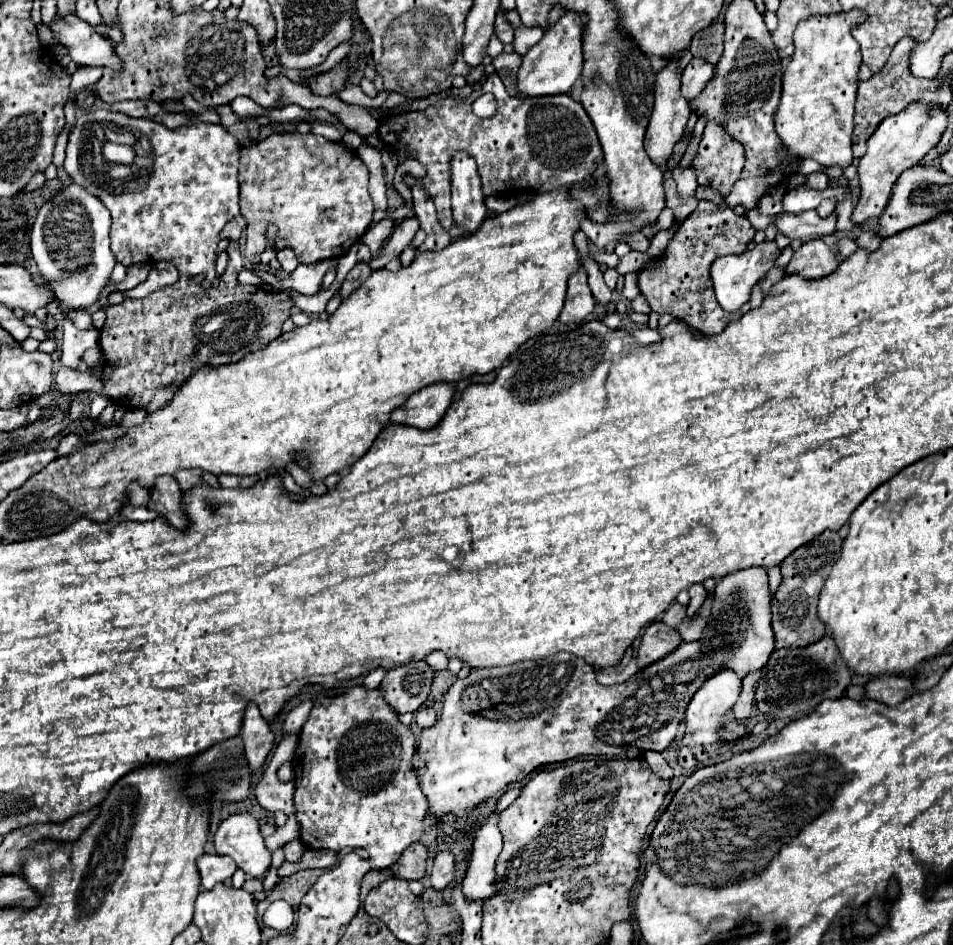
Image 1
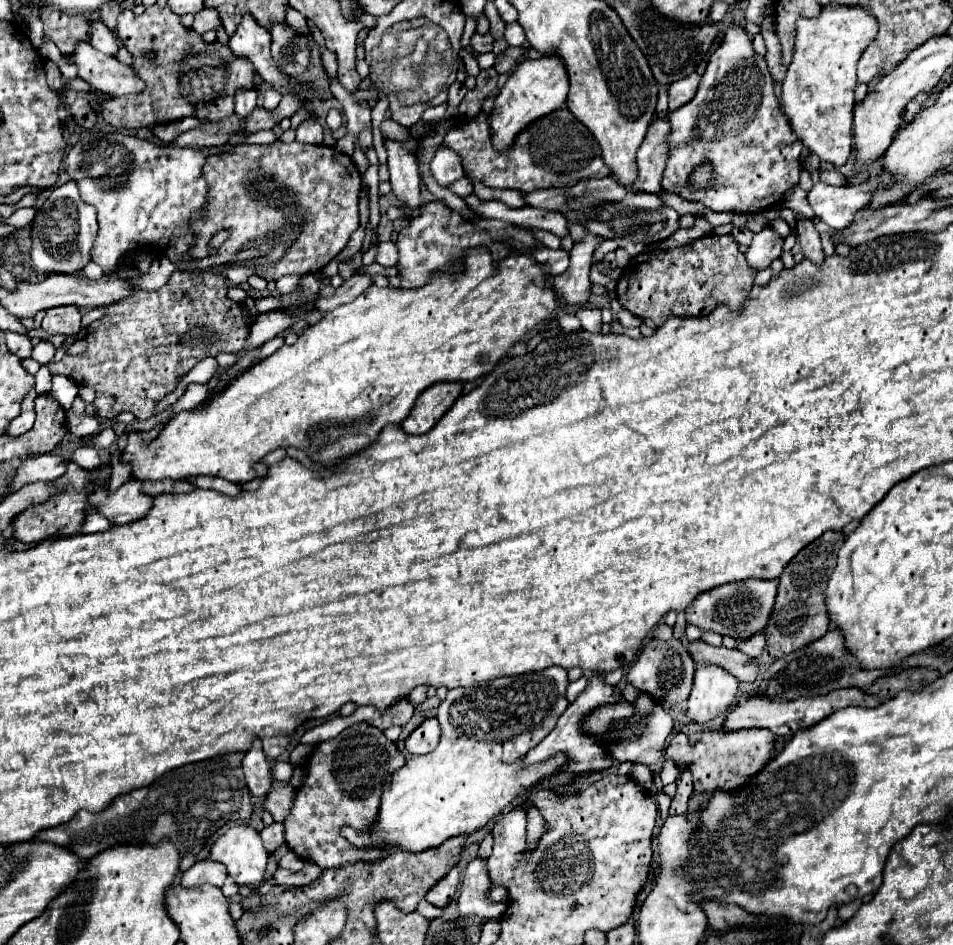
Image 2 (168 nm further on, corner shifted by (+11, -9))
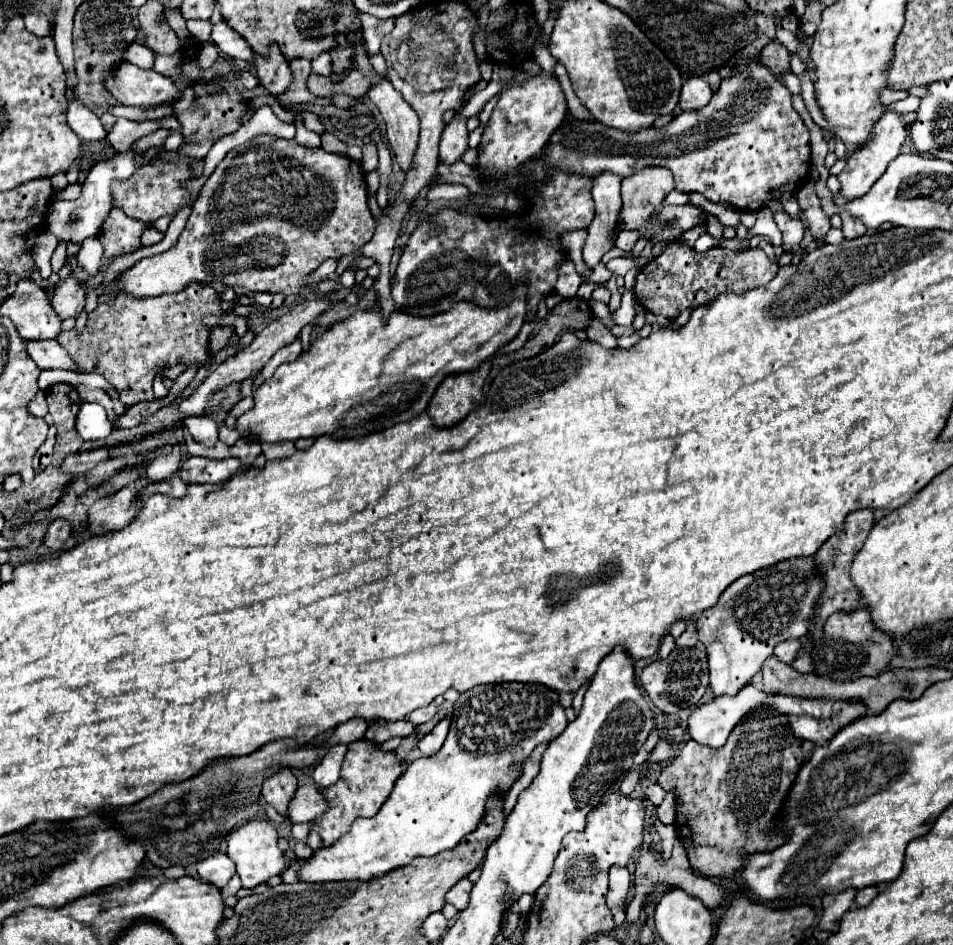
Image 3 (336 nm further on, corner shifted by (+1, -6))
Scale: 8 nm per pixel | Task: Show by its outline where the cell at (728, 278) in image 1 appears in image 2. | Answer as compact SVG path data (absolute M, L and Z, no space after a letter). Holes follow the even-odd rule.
M766 226L762 232L754 234L752 246L746 250L746 260L748 260L750 268L756 272L768 268L772 264L772 260L776 260L782 254L782 242L784 240L770 226Z

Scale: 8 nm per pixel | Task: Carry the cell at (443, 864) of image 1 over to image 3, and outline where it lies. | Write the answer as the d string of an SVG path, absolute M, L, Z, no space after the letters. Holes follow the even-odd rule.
M462 879L462 881L458 881L458 883L446 893L446 901L452 903L458 911L462 911L462 909L468 907L468 901L470 901L470 889L472 889L470 879Z

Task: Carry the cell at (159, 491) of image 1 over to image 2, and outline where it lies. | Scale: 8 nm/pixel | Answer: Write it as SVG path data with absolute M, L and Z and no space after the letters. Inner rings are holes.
M128 480L114 494L110 494L104 502L96 504L96 508L112 522L112 524L132 524L152 508L152 496L140 492L138 480Z

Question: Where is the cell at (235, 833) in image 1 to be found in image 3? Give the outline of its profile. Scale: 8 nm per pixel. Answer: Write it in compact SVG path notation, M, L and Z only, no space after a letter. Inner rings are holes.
M256 819L244 823L240 829L230 833L226 853L236 863L236 873L242 879L242 887L258 887L272 875L280 875L286 869L284 853L278 849L278 831L268 819Z

